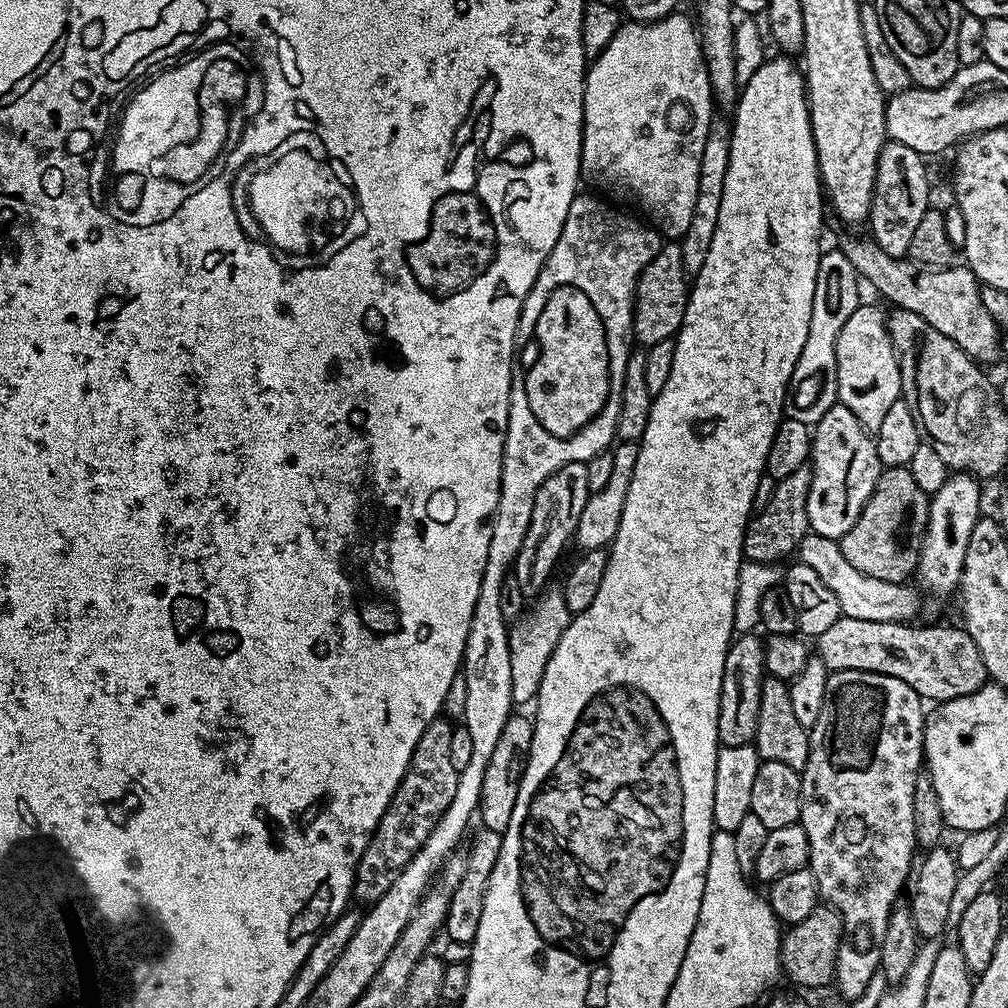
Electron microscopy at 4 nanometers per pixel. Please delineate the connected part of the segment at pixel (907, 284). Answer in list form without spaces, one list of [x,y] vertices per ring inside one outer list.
[[[871,238],[848,240],[842,244],[842,251],[850,258],[857,277],[878,295],[885,296],[892,308],[910,310],[910,314],[926,318],[938,334],[946,334],[977,362],[999,358],[1001,329],[982,304],[980,281],[966,266],[925,266],[911,258],[897,258],[886,254]]]

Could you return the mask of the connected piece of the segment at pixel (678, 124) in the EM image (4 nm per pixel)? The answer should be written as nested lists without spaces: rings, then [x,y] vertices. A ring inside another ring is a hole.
[[[667,16],[650,26],[621,23],[610,46],[599,60],[587,65],[584,73],[583,179],[592,180],[596,188],[608,188],[609,197],[617,196],[612,197],[617,201],[628,199],[633,209],[641,208],[664,238],[686,234],[688,219],[694,214],[696,174],[706,147],[704,137],[714,119],[712,87],[704,71],[704,50],[698,43],[697,25],[676,19]]]

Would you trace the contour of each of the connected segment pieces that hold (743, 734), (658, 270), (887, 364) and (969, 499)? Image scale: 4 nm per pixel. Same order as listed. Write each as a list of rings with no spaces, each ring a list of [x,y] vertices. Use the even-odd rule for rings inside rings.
[[[743,633],[733,639],[723,663],[722,690],[719,692],[718,732],[722,746],[742,746],[755,741],[758,706],[761,705],[761,682],[765,679],[763,639],[758,634]]]
[[[661,243],[658,254],[642,270],[636,279],[634,297],[634,340],[640,346],[651,346],[663,340],[672,340],[682,326],[686,314],[690,274],[684,269],[679,243]]]
[[[861,302],[854,314],[846,318],[846,326],[842,326],[836,343],[836,365],[836,395],[839,403],[852,411],[863,428],[875,434],[878,426],[882,426],[882,418],[886,418],[890,406],[894,406],[894,402],[902,396],[900,359],[896,356],[888,333],[885,309],[880,309],[876,304]]]
[[[952,474],[940,490],[931,493],[928,501],[928,525],[914,573],[915,579],[920,579],[919,587],[925,593],[928,591],[936,596],[948,596],[959,589],[970,533],[982,515],[980,487],[981,481],[971,474]]]

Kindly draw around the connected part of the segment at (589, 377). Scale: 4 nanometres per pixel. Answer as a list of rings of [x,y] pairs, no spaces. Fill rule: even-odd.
[[[562,288],[550,298],[546,310],[542,313],[542,318],[538,318],[538,322],[532,324],[530,334],[526,338],[532,338],[532,346],[530,346],[532,360],[522,369],[522,375],[534,417],[542,424],[547,435],[554,436],[559,440],[581,435],[582,431],[587,431],[587,428],[592,427],[595,419],[600,414],[606,413],[611,405],[612,355],[609,347],[608,328],[602,330],[602,322],[600,322],[600,318],[596,318],[594,306],[590,304],[590,298],[586,298],[586,294],[582,294],[582,290]],[[567,301],[572,302],[576,307],[576,312],[558,312],[561,304]]]

